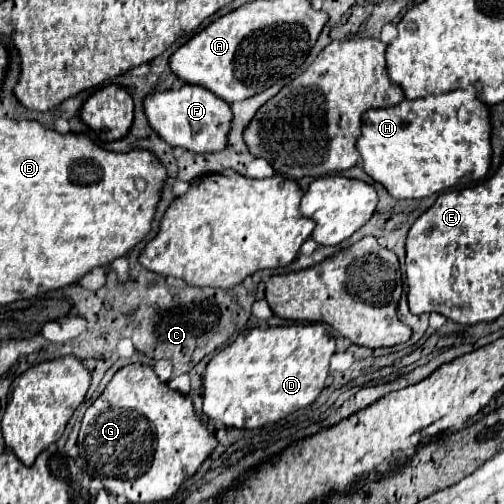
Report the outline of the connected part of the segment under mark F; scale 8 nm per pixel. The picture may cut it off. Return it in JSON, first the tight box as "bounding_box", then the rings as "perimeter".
{"bounding_box":[143,84,231,154],"perimeter":[[[183,84],[177,90],[151,92],[145,96],[143,104],[149,126],[163,138],[169,146],[181,146],[185,150],[203,154],[219,152],[227,146],[227,130],[231,126],[231,108],[221,98],[215,98],[207,88],[197,84]]]}

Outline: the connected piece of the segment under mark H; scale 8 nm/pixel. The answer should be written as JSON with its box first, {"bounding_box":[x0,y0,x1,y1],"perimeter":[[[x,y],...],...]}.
{"bounding_box":[357,88,491,200],"perimeter":[[[473,88],[427,94],[419,100],[403,100],[391,108],[367,110],[361,116],[361,134],[357,138],[357,152],[361,156],[361,168],[377,184],[381,184],[395,200],[425,198],[435,192],[443,192],[455,184],[473,184],[487,176],[491,164],[491,120],[489,108],[477,98]]]}

